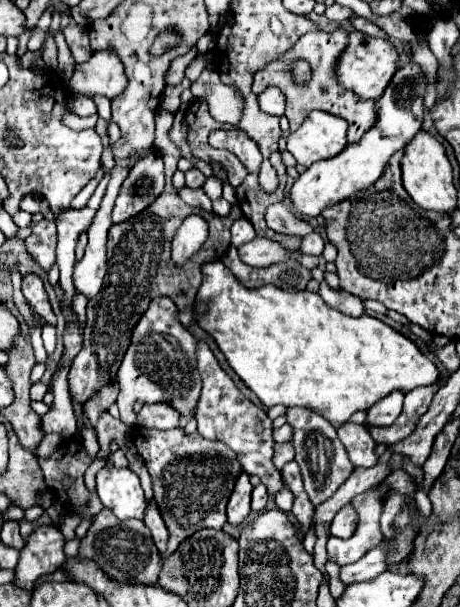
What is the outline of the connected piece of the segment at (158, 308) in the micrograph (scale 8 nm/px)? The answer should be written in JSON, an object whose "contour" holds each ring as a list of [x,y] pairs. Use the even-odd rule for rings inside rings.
{"contour":[[[168,297],[150,301],[148,309],[142,313],[132,331],[130,347],[118,369],[120,395],[116,403],[120,407],[120,419],[124,425],[132,427],[135,424],[133,406],[136,401],[168,403],[180,415],[194,419],[202,391],[202,377],[196,367],[196,345],[198,341],[180,325],[178,309]]]}

